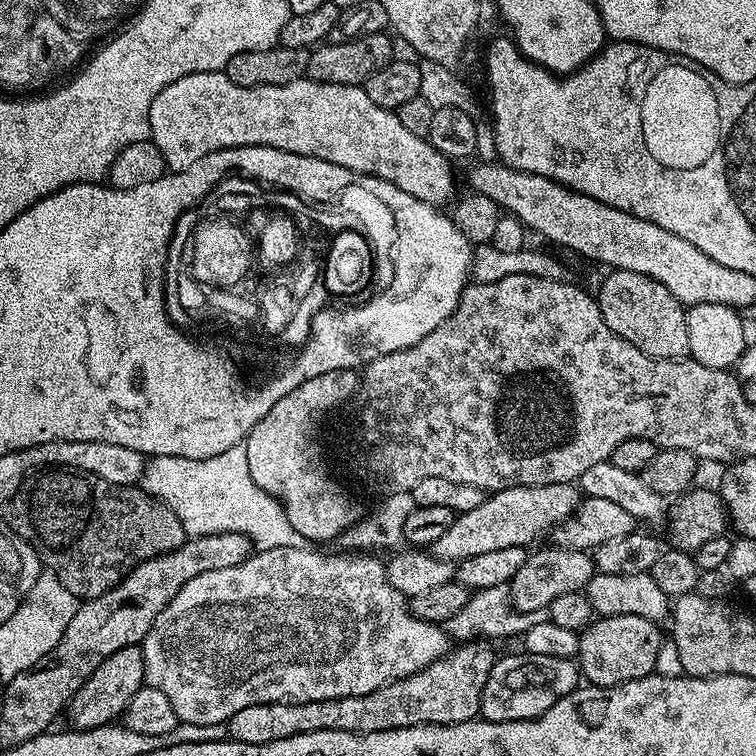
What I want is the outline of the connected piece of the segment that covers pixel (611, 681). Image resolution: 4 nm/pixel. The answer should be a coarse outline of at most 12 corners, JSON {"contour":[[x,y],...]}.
{"contour":[[593,619],[579,633],[589,685],[613,688],[653,675],[657,621]]}

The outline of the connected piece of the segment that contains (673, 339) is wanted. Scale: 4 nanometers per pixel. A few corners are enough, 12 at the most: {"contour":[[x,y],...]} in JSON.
{"contour":[[646,274],[600,284],[606,326],[657,360],[688,350],[688,314]]}

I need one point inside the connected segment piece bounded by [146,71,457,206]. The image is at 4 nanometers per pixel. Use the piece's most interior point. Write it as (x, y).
(202, 113)

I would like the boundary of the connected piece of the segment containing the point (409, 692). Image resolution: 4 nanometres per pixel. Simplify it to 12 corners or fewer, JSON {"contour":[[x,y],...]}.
{"contour":[[491,643],[453,647],[421,672],[322,702],[255,704],[228,739],[381,732],[480,714]]}

